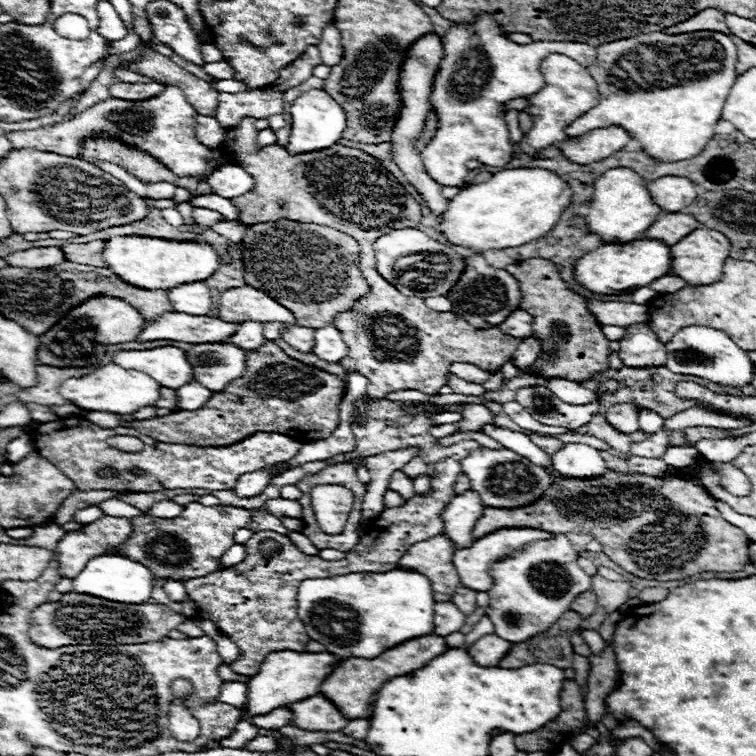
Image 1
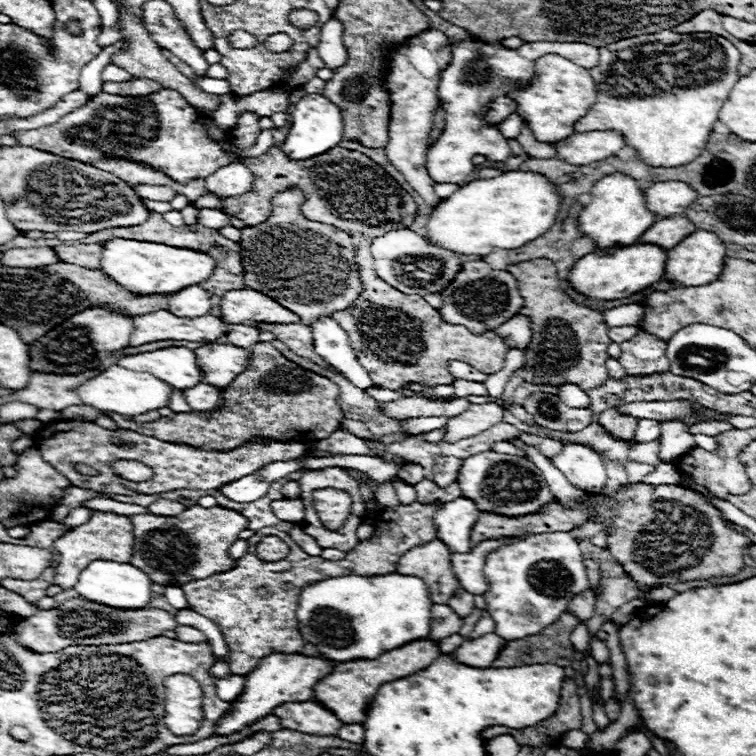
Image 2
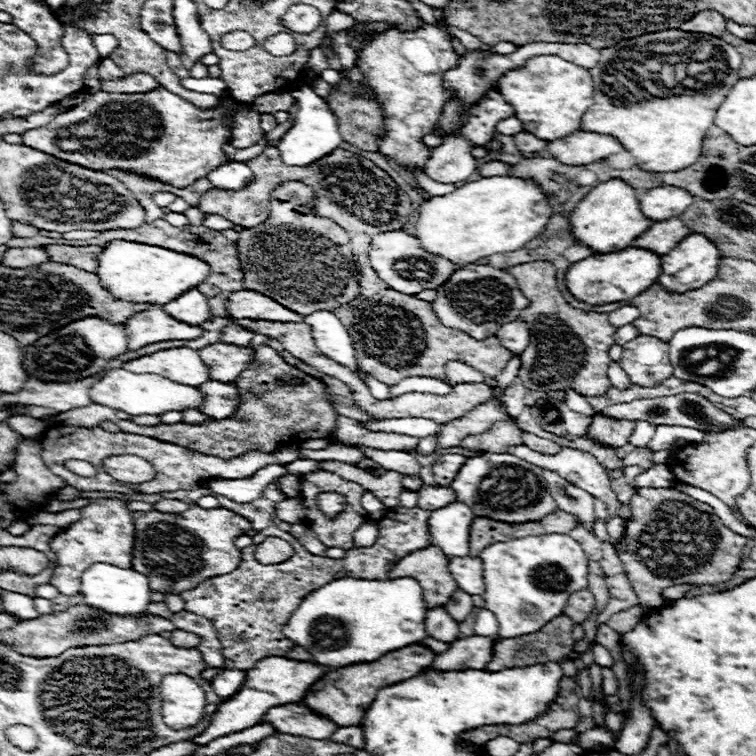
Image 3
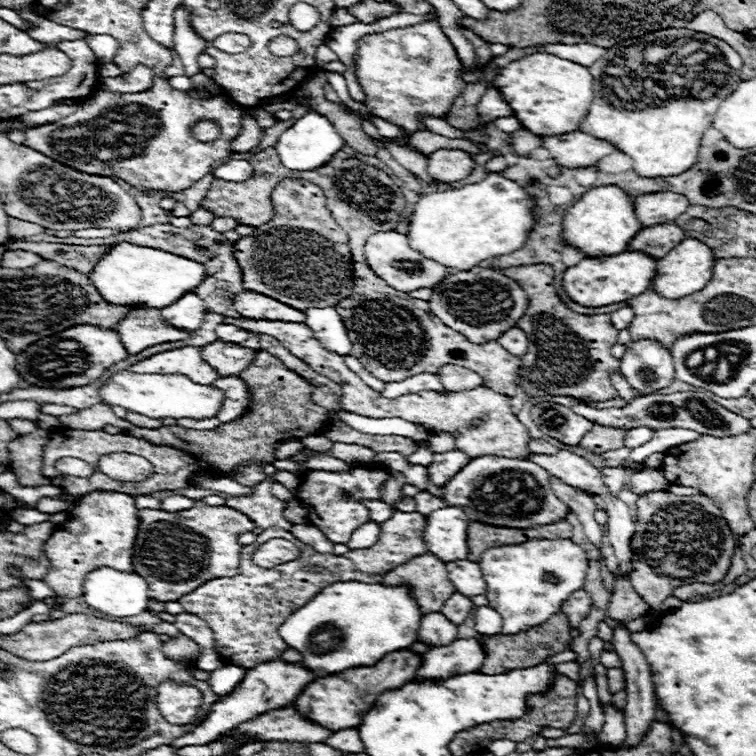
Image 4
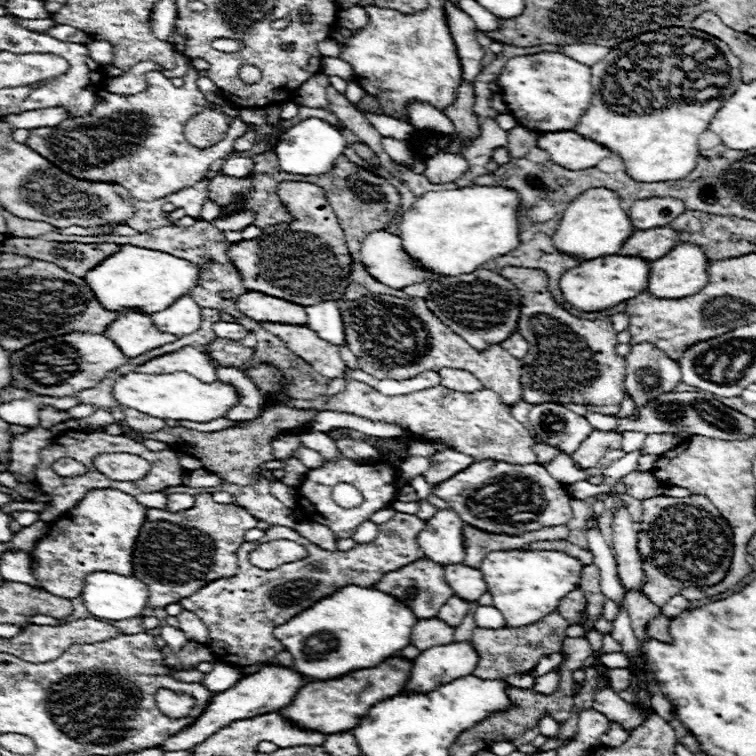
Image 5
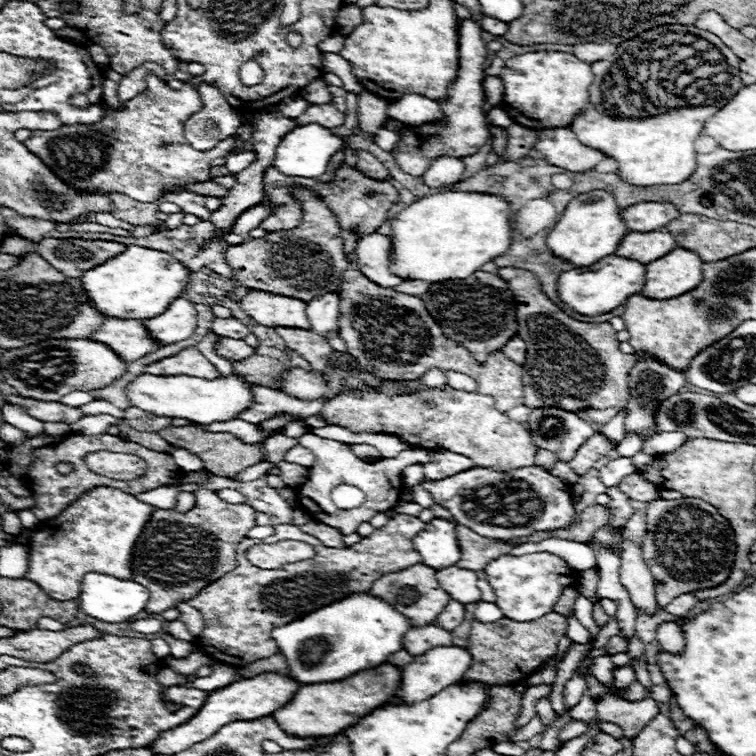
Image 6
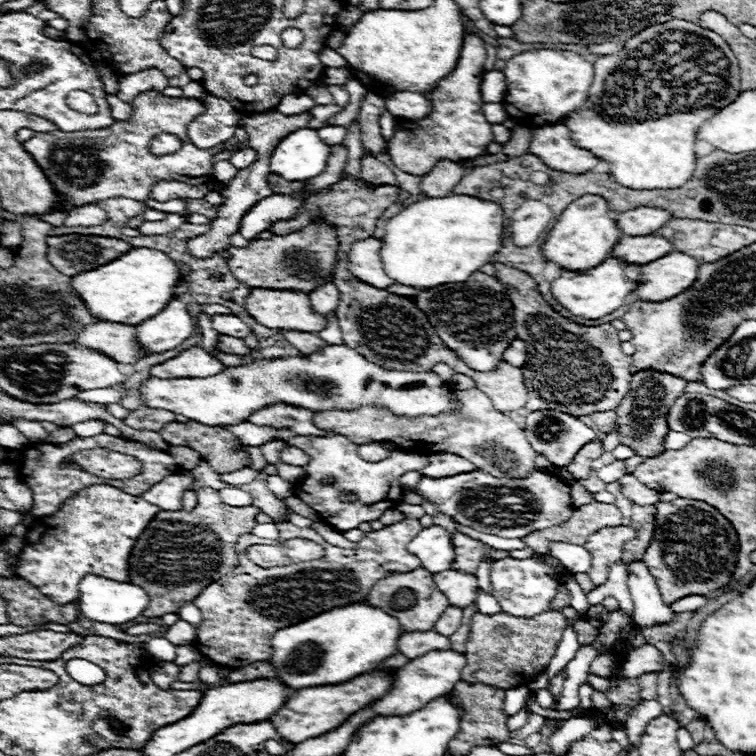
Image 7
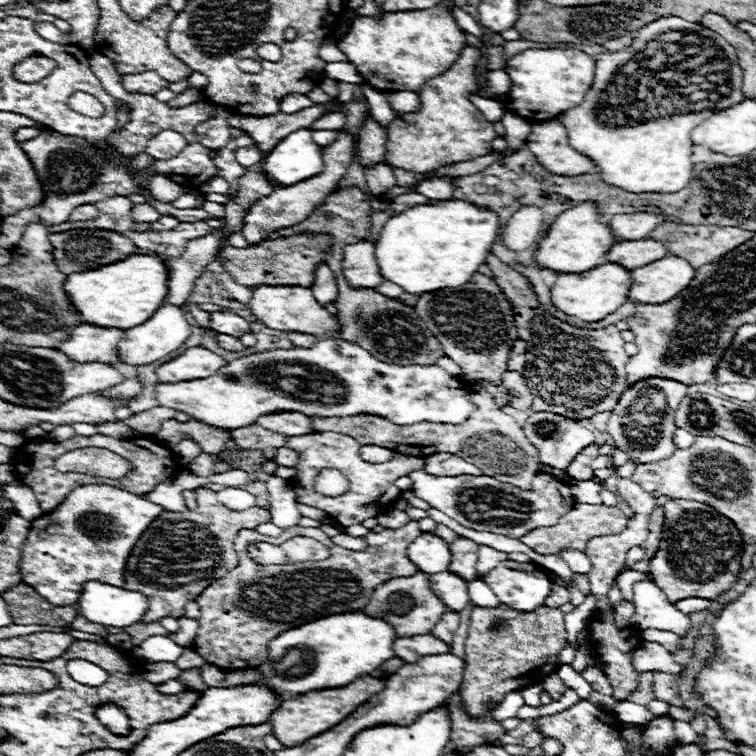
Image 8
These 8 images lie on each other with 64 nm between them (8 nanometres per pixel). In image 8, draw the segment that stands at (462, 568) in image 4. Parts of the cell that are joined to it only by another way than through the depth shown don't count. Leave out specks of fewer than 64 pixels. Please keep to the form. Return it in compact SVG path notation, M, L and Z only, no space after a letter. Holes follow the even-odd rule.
M450 572L432 574L432 576L428 576L428 584L430 584L432 592L436 592L436 596L452 612L460 612L470 602L468 582L464 582L456 574L450 574Z

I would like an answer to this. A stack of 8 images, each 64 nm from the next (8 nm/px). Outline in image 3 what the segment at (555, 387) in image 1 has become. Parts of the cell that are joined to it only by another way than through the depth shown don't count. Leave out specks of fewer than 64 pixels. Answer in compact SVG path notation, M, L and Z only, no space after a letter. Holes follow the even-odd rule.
M566 390L566 404L580 414L586 416L608 416L614 420L634 420L634 422L650 422L654 426L686 426L686 428L696 428L702 432L724 432L730 428L742 428L742 422L730 414L726 414L724 410L716 408L710 400L706 400L700 394L676 394L676 396L664 396L664 398L656 398L656 400L632 400L628 404L614 404L612 408L604 408L600 412L596 412L584 396Z

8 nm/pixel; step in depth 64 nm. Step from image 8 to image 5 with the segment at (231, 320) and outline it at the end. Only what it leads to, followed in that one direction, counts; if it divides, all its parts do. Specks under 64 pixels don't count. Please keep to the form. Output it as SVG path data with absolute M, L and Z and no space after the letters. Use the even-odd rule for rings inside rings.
M216 322L214 324L214 334L218 338L228 338L228 340L242 340L248 330L236 322Z

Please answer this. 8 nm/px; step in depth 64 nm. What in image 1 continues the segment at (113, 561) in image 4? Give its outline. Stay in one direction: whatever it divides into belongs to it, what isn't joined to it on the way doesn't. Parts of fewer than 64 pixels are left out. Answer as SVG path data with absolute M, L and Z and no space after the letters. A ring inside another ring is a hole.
M102 516L86 526L82 526L80 530L74 530L74 532L68 532L60 544L58 544L58 572L60 572L60 578L70 578L74 580L76 574L80 570L84 570L84 564L92 558L92 556L102 556L102 554L118 554L116 546L122 546L128 536L132 534L132 522L128 518L116 518L116 516Z

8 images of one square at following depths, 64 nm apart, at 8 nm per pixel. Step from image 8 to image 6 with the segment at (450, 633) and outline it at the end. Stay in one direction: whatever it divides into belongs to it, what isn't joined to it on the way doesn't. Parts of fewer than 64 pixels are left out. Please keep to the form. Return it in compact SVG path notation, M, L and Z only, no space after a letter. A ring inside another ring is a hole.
M450 600L448 606L444 608L444 612L440 612L440 616L436 618L436 624L440 628L444 628L446 632L452 632L464 620L464 612L466 612L464 604L458 604L456 600Z

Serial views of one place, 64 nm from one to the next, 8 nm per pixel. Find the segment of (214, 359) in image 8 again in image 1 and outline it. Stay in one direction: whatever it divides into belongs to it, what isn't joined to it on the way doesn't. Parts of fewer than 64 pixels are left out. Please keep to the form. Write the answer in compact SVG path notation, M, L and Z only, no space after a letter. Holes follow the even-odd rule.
M164 346L164 348L154 348L154 350L122 350L114 354L114 362L126 370L144 372L166 388L176 390L192 382L192 364L188 364L188 356L184 356L184 350L174 348L174 346Z

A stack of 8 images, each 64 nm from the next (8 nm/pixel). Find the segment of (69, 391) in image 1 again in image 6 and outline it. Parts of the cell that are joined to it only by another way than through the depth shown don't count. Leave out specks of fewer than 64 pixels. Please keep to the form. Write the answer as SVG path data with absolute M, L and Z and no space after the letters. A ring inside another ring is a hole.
M144 374L136 378L128 388L128 398L132 406L142 408L156 416L170 416L170 418L186 418L194 424L212 424L212 422L226 422L236 420L240 412L244 412L254 402L252 384L238 374L232 376L218 376L214 380L194 378L194 376L152 376Z

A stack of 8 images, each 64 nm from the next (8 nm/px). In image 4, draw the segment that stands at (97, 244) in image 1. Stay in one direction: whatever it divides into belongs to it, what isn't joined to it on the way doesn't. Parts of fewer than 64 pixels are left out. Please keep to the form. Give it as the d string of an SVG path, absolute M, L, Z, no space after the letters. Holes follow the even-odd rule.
M14 240L4 244L6 250L28 250L44 260L58 262L62 266L74 268L82 274L94 270L94 264L108 252L108 246L74 246L74 244L50 244L50 242L24 242Z

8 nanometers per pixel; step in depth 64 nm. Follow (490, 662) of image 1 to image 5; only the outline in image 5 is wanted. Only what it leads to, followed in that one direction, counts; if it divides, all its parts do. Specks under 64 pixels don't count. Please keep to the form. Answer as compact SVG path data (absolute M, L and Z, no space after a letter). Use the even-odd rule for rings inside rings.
M468 642L432 646L424 650L418 658L414 658L412 676L408 676L408 684L402 690L406 692L436 690L442 684L472 674L476 664L478 654Z

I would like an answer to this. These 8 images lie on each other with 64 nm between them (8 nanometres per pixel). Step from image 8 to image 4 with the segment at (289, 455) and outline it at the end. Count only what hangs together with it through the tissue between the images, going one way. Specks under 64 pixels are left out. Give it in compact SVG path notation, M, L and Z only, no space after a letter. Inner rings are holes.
M318 454L318 456L308 456L306 458L306 468L308 470L334 470L334 472L342 472L342 470L348 470L348 464L344 464L342 460L332 458L332 456Z

